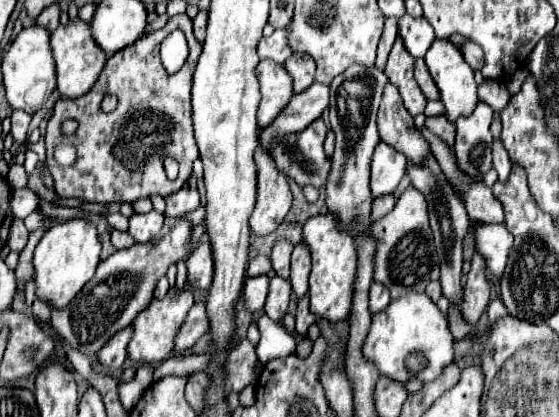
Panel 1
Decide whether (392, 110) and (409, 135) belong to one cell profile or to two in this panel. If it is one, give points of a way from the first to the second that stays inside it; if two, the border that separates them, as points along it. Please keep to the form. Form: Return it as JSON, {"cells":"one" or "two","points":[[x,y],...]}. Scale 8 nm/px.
{"cells":"one","points":[[399,123]]}

